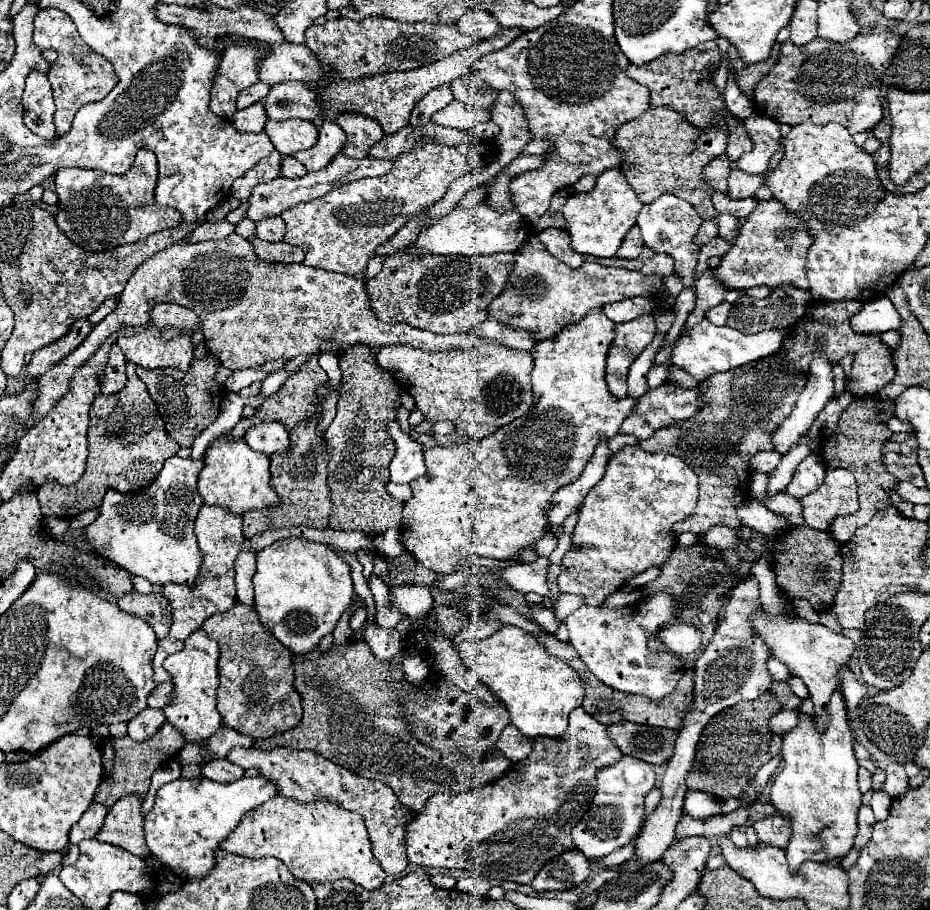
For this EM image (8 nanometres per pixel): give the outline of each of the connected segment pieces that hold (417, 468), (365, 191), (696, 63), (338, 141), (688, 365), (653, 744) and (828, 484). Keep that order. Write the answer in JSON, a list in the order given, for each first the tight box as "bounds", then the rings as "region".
[{"bounds":[387,420,425,484],"region":[[[391,420],[387,424],[387,432],[389,436],[395,440],[397,444],[397,452],[395,458],[389,464],[389,472],[391,472],[391,482],[397,484],[409,484],[415,478],[423,476],[425,472],[425,464],[423,464],[423,446],[415,440],[411,440],[401,428],[397,420]]]},{"bounds":[283,138,485,278],"region":[[[421,138],[411,152],[395,160],[389,174],[343,184],[327,192],[327,196],[283,212],[287,226],[285,242],[303,246],[307,266],[361,278],[377,244],[387,242],[411,218],[437,204],[445,196],[451,180],[477,168],[477,160],[485,160],[485,146],[479,140],[447,146]]]},{"bounds":[627,48,753,162],"region":[[[689,48],[683,54],[667,54],[667,56],[661,56],[659,60],[653,60],[651,64],[645,64],[645,66],[633,66],[631,64],[627,68],[627,76],[631,76],[635,82],[639,82],[651,90],[651,106],[673,108],[673,110],[681,112],[683,118],[697,128],[703,128],[703,130],[713,128],[717,124],[715,116],[721,116],[723,122],[727,124],[727,130],[729,130],[725,156],[729,158],[729,162],[737,162],[745,152],[751,152],[753,144],[751,144],[749,132],[743,126],[743,120],[735,118],[727,110],[723,96],[719,94],[719,90],[713,84],[711,76],[715,74],[715,70],[719,66],[721,66],[719,48],[715,48],[711,52],[699,52],[697,48]]]},{"bounds":[293,122,347,172],"region":[[[329,122],[323,124],[319,128],[319,140],[313,148],[309,150],[301,150],[297,154],[293,154],[309,172],[311,170],[321,170],[325,168],[333,158],[335,154],[341,152],[343,144],[347,142],[347,136],[345,132],[335,124],[335,122]]]},{"bounds":[671,318,787,382],"region":[[[703,318],[699,324],[695,324],[691,330],[683,332],[677,342],[671,346],[671,362],[683,370],[687,370],[691,376],[695,376],[699,382],[707,380],[713,374],[727,372],[731,368],[761,360],[767,356],[769,348],[781,348],[783,338],[787,336],[787,328],[783,330],[769,330],[769,332],[759,332],[753,336],[745,336],[739,330],[727,328],[727,326],[715,326],[707,318]]]},{"bounds":[609,722,677,764],"region":[[[619,722],[609,726],[609,736],[623,754],[635,756],[649,764],[665,764],[673,756],[677,730]]]},{"bounds":[801,468,859,530],"region":[[[843,468],[827,472],[821,488],[804,496],[801,506],[807,526],[827,530],[835,516],[855,514],[859,510],[855,478]]]}]

